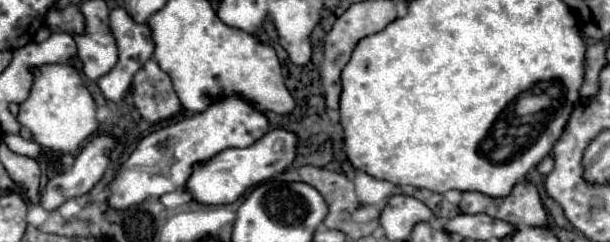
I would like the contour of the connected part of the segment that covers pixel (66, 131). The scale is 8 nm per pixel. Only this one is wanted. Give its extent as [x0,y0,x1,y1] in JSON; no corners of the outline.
[17,63,99,153]

